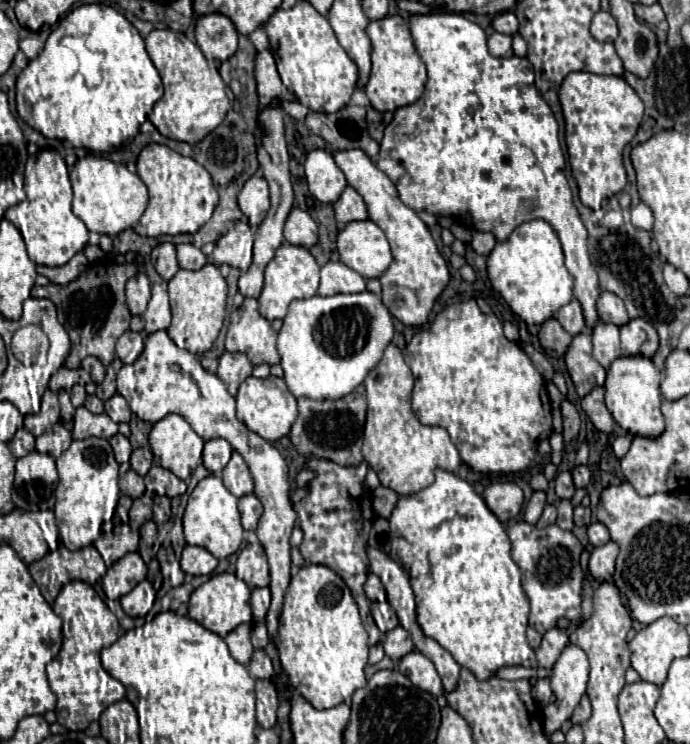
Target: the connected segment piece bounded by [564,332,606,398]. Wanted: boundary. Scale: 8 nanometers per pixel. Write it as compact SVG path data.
M576 334L570 342L566 354L566 368L576 386L578 396L586 396L592 388L604 386L606 370L592 358L592 340L590 334Z

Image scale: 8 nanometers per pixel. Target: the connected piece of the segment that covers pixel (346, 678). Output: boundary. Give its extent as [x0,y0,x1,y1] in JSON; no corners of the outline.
[278,564,370,710]

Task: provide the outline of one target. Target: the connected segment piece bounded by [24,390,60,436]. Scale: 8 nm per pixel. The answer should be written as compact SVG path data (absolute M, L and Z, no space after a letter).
M50 390L42 396L42 410L38 414L24 416L24 426L34 434L40 436L48 428L52 428L60 420L60 408L58 408L58 396Z

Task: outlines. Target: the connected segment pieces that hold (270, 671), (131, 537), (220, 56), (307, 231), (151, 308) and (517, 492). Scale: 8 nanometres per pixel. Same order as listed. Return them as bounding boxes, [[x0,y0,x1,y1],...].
[[248,650,274,680],[94,496,139,567],[196,14,238,60],[284,208,318,246],[142,284,170,334],[482,482,524,522]]

